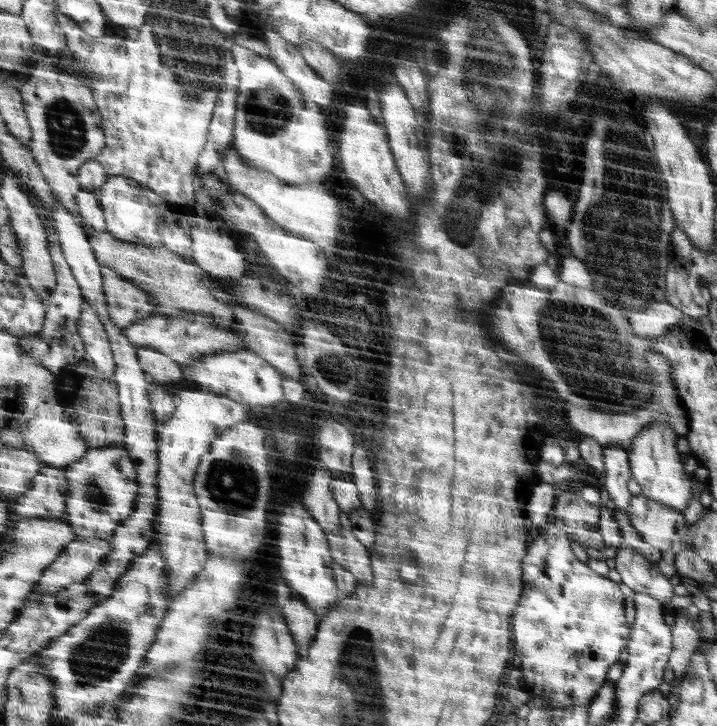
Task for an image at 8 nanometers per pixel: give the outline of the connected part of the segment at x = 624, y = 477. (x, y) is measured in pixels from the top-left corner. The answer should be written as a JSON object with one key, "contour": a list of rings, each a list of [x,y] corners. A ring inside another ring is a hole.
{"contour":[[[623,444],[604,446],[604,468],[606,476],[603,486],[609,494],[615,508],[622,512],[629,512],[629,502],[632,494],[627,489],[627,482],[631,478],[628,452],[622,448]]]}

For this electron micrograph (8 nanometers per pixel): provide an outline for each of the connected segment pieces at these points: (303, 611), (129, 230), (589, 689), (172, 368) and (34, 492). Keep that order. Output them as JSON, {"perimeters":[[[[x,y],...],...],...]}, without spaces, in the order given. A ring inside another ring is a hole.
{"perimeters":[[[[292,596],[284,606],[284,615],[288,614],[288,626],[292,626],[292,634],[296,634],[296,642],[300,642],[300,656],[306,658],[308,646],[316,636],[319,619],[312,612],[308,612],[310,608],[304,606],[301,596]]],[[[109,175],[108,180],[97,190],[100,203],[104,202],[107,230],[118,240],[139,245],[159,245],[192,260],[192,239],[188,207],[162,200],[152,190],[130,177]]],[[[554,524],[532,542],[528,558],[523,562],[524,598],[520,598],[515,610],[516,654],[520,654],[520,666],[524,668],[526,686],[531,695],[546,698],[552,708],[589,706],[605,684],[605,676],[616,664],[622,648],[628,642],[630,626],[624,618],[624,594],[618,584],[590,569],[581,562],[570,547],[568,534]]],[[[137,348],[140,366],[153,378],[154,384],[175,389],[184,378],[182,367],[169,356],[151,348]]],[[[43,468],[36,478],[36,486],[20,498],[16,514],[20,518],[60,518],[68,512],[70,482],[64,470]]]]}

